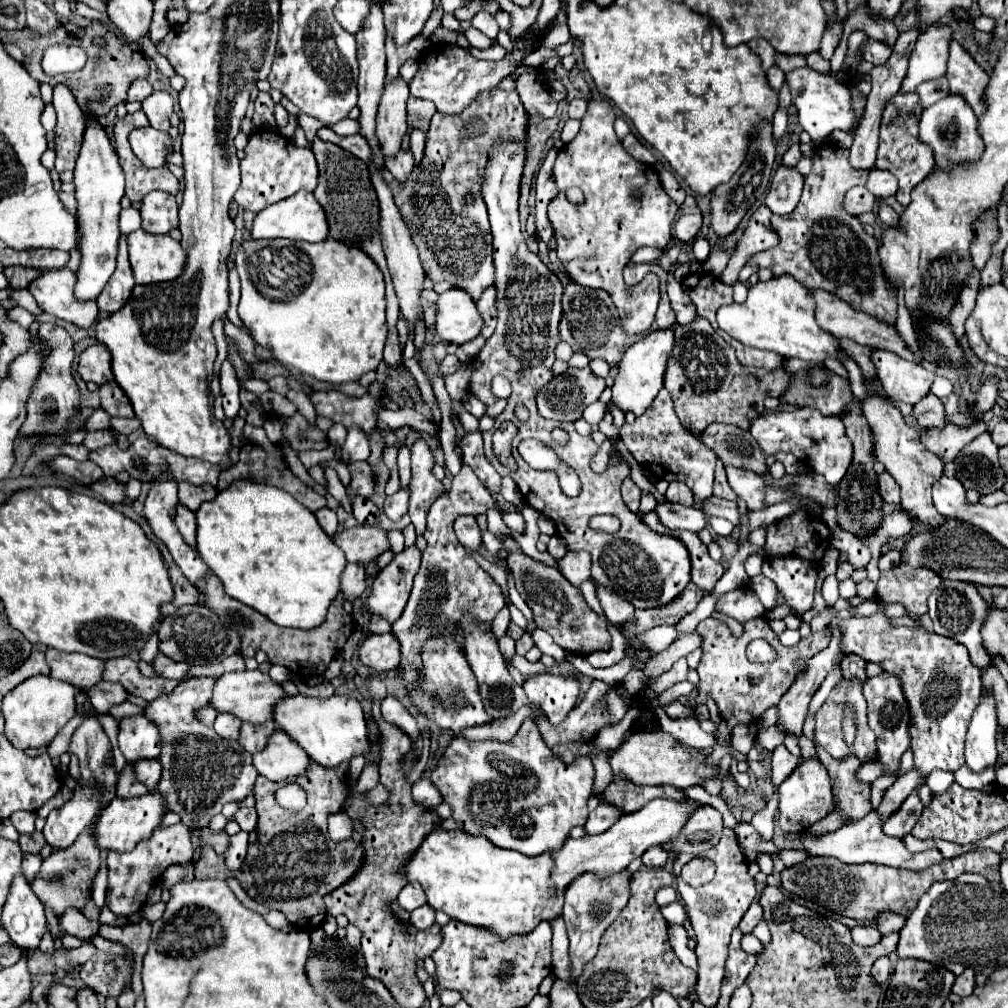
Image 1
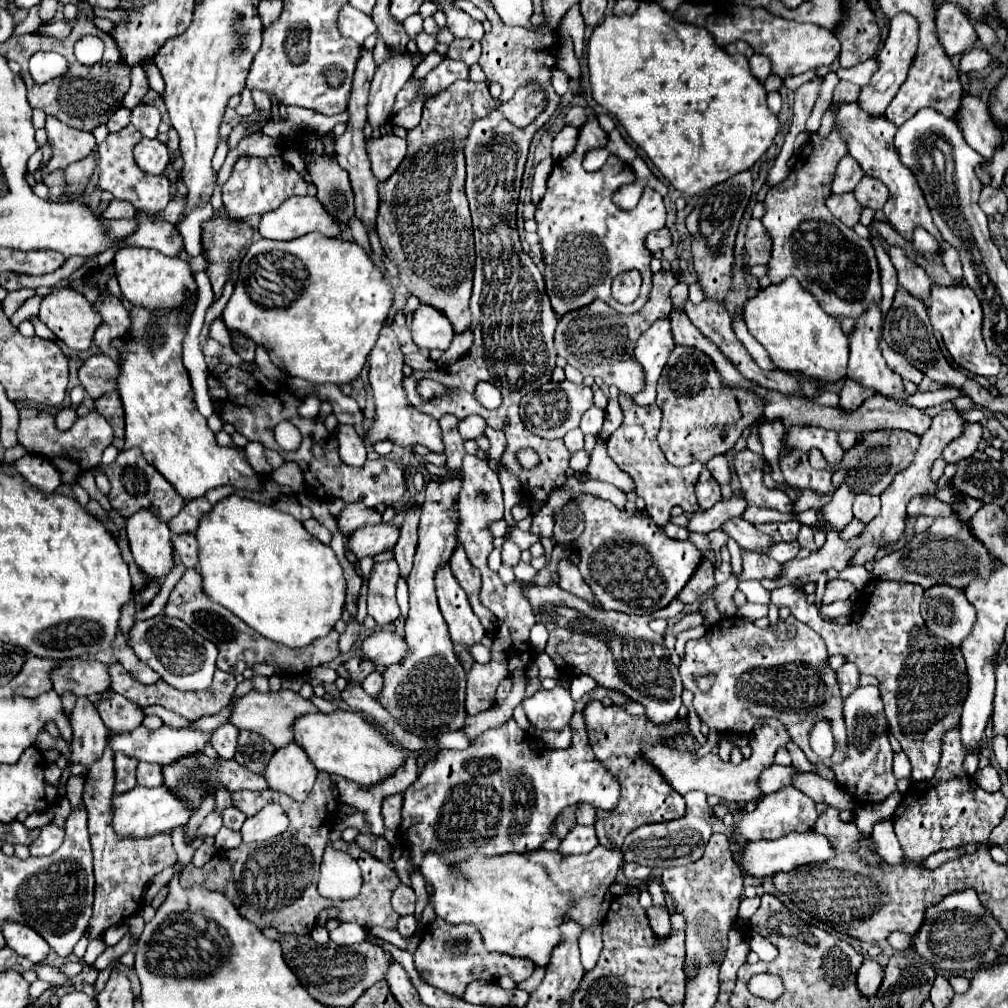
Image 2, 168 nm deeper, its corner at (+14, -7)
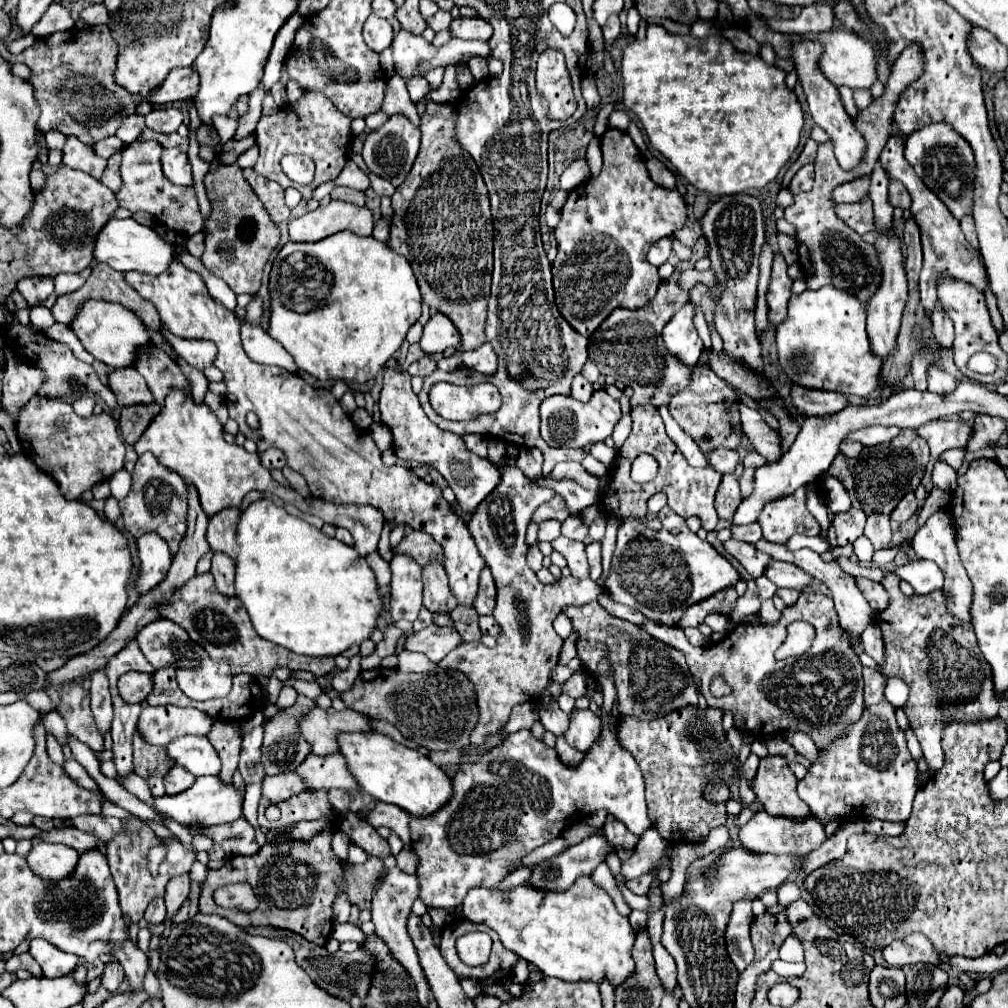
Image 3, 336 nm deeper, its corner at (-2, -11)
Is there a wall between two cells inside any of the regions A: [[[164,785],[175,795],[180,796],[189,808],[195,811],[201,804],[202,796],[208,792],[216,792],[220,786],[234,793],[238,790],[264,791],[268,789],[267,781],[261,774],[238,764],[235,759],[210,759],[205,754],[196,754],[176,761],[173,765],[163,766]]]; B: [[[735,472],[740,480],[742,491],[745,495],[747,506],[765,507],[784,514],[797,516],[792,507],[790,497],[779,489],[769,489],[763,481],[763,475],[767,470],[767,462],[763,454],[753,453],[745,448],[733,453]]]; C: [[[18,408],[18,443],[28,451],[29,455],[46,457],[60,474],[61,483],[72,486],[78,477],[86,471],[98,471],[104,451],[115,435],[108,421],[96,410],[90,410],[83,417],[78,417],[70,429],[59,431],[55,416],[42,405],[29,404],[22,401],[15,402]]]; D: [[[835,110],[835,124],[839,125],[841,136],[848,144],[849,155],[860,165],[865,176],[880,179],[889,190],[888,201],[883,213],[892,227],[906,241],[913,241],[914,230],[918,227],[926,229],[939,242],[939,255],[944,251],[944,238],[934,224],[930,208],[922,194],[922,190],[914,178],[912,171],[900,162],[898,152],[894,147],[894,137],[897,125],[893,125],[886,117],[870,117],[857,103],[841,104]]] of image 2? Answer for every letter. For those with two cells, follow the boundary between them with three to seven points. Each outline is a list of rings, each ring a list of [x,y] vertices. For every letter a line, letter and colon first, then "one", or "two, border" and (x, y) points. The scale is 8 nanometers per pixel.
A: one
B: one
C: one
D: one

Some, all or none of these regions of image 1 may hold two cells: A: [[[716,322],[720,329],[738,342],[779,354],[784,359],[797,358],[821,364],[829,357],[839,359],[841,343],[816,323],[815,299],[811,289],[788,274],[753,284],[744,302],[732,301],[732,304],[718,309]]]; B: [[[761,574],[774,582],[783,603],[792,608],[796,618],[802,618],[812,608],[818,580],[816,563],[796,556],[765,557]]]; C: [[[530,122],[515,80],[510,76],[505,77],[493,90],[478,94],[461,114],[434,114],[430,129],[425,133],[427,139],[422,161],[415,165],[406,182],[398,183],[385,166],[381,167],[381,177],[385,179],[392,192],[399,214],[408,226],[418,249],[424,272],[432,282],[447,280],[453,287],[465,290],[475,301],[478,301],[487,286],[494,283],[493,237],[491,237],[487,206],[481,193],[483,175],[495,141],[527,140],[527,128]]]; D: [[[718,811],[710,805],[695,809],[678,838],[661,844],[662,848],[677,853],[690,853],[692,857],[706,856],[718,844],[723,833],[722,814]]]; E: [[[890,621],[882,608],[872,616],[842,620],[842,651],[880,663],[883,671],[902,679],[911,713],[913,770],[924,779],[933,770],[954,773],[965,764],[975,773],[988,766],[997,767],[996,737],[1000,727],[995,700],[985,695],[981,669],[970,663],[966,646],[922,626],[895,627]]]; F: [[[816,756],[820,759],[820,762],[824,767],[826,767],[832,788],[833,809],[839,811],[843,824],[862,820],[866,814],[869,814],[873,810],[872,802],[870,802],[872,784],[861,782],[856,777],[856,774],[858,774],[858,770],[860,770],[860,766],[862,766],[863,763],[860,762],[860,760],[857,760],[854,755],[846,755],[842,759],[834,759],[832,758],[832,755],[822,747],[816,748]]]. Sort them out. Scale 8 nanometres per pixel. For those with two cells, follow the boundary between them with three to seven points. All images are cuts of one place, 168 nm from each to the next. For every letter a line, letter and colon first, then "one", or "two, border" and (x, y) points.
A: one
B: one
C: one
D: one
E: two, border (984, 694), (974, 708), (967, 725), (964, 738), (965, 763)
F: one

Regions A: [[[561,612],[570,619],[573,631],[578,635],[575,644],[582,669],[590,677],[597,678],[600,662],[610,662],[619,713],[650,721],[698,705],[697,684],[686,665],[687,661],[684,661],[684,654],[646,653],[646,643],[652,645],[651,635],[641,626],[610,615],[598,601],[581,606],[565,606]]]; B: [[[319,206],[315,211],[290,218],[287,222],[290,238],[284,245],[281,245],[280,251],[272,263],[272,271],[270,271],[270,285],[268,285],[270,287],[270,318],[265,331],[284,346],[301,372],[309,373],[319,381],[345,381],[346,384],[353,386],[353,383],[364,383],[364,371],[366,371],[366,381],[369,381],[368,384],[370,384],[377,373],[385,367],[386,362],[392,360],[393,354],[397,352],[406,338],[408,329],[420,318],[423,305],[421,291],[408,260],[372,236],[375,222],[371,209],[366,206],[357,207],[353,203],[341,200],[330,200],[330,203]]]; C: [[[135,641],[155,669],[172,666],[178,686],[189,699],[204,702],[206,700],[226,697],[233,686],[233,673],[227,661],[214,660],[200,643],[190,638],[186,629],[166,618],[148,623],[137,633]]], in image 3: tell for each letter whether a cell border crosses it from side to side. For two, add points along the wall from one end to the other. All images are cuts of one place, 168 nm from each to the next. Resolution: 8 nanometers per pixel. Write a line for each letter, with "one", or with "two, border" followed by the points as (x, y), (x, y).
A: one
B: two, border (371, 236), (357, 234), (346, 229), (311, 242), (289, 240)
C: one

